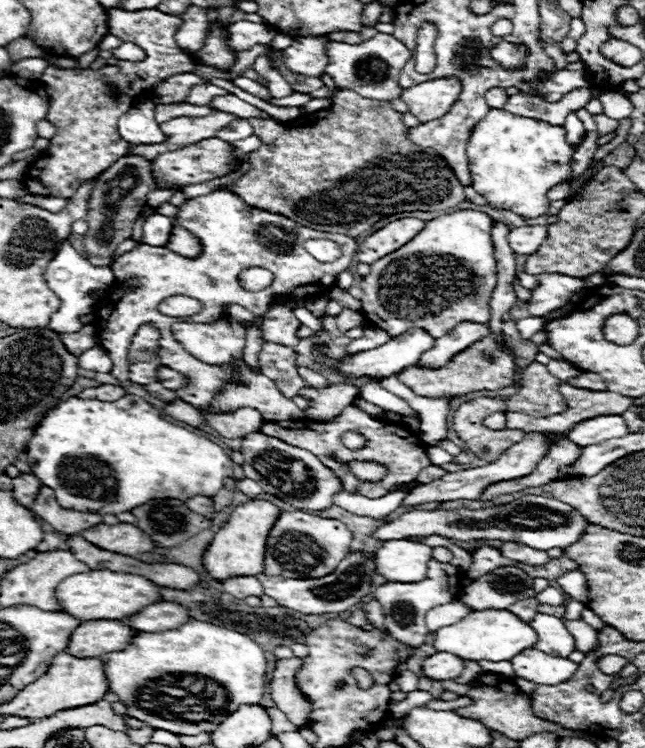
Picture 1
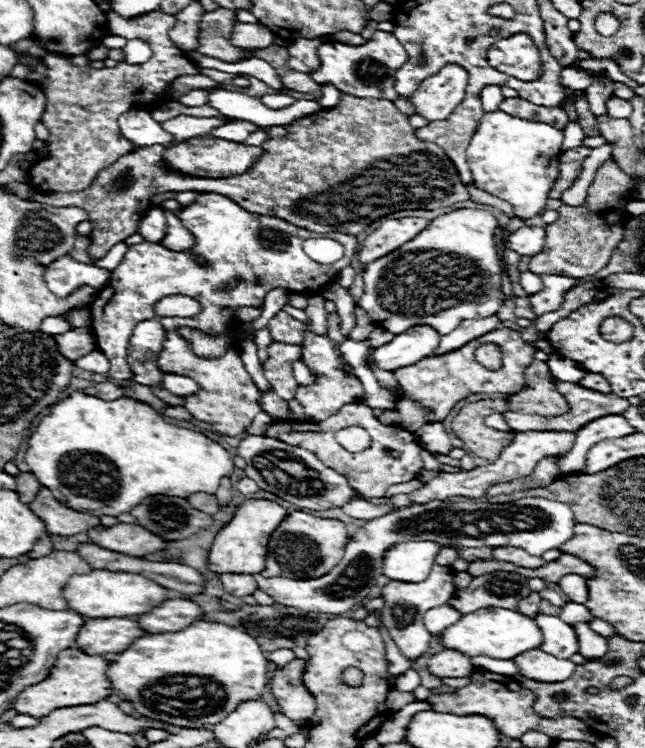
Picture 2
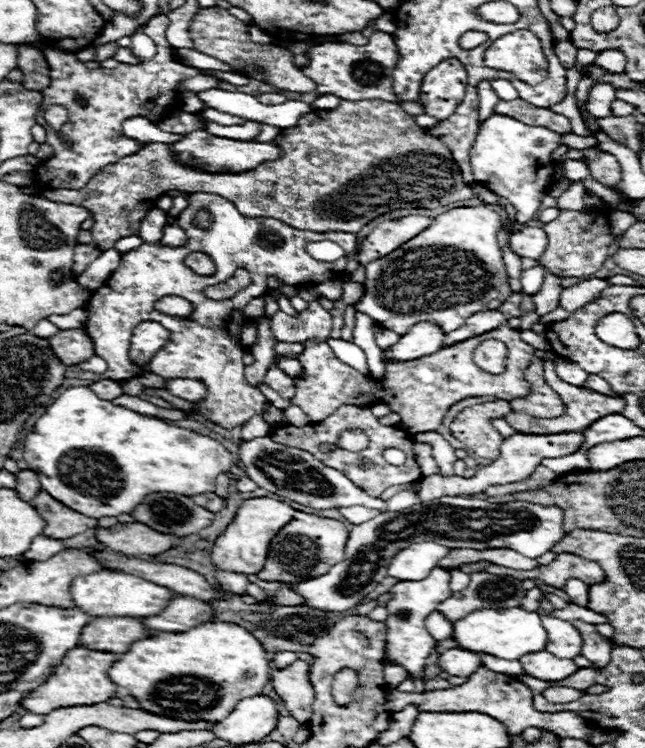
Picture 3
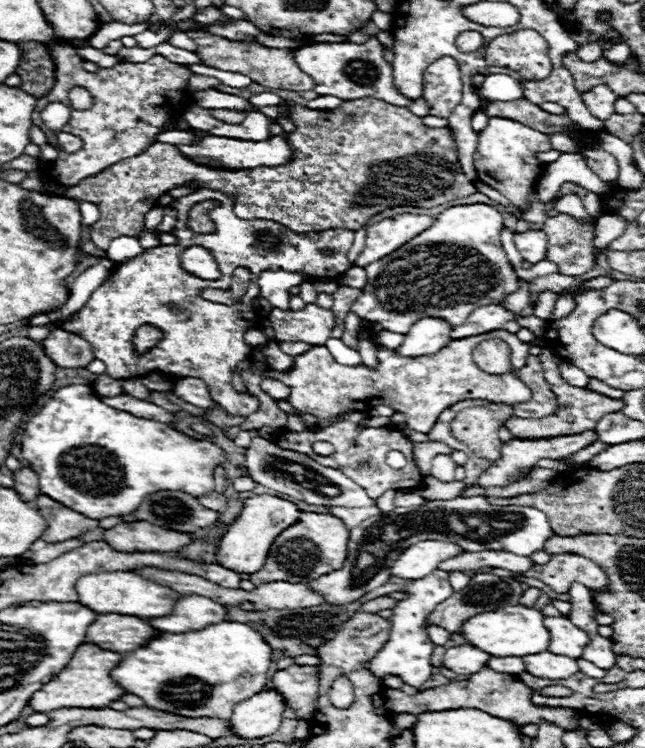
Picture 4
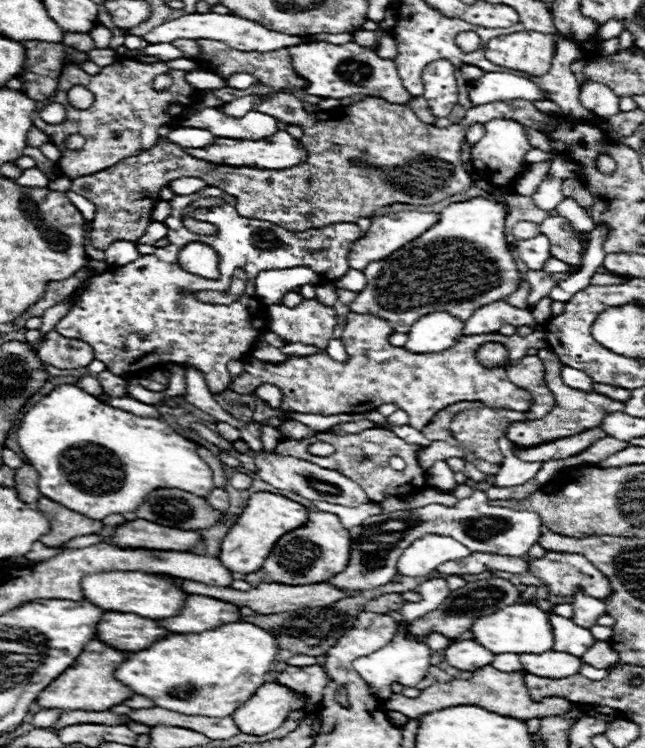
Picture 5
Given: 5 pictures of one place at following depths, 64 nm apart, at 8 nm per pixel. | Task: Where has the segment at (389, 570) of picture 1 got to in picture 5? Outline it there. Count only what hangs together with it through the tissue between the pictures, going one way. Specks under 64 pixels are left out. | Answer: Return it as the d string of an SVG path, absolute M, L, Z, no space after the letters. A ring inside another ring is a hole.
M422 536L402 552L398 560L398 572L404 576L428 576L434 572L436 566L448 562L448 560L458 560L466 558L472 552L458 544L458 540L452 540L450 536Z

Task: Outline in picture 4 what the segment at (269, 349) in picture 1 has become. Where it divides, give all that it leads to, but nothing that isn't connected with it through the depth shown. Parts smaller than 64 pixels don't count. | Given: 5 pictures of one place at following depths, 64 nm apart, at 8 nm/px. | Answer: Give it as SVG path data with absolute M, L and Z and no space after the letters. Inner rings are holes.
M280 342L278 346L288 356L298 356L298 354L304 354L304 352L308 352L312 348L312 346L304 344L304 342ZM266 378L266 380L262 380L262 384L260 384L260 390L264 390L272 400L286 400L288 398L288 394L290 394L290 390L288 390L288 386L284 386L284 384L280 384L280 382L276 382L276 380L270 380L270 378Z

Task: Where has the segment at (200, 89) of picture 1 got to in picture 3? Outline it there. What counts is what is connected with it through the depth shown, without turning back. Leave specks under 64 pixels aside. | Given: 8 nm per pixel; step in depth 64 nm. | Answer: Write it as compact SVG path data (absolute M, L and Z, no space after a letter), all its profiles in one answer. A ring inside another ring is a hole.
M195 92L181 93L180 104L182 104L182 110L186 110L186 112L198 112L204 108L202 100L198 98L198 94Z

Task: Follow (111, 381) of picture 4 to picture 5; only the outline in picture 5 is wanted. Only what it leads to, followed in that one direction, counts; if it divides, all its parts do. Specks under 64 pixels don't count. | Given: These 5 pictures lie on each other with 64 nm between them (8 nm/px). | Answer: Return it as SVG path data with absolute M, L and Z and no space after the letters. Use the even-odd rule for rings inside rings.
M104 370L104 372L98 374L98 380L100 380L102 388L104 388L104 394L108 394L112 398L124 398L124 396L128 396L128 390L126 390L128 378L122 378L122 376L116 376L116 374Z

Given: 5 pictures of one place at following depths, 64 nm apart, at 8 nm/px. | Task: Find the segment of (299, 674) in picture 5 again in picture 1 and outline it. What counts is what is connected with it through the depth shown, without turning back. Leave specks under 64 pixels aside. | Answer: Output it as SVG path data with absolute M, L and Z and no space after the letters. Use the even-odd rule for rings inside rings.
M300 658L278 660L274 678L270 682L272 700L288 716L288 720L296 726L304 726L306 718L312 714L310 700L306 700L306 696L302 696L298 684L296 684L296 672L300 670L300 666L302 666Z

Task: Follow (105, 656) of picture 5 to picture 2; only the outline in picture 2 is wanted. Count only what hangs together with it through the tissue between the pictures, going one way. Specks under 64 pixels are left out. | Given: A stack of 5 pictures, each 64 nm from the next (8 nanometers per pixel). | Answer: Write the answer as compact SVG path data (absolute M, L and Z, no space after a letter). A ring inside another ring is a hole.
M70 648L66 652L60 652L58 660L54 662L54 668L50 670L48 678L40 684L34 684L18 694L12 708L30 714L36 718L48 716L56 708L70 708L70 706L84 706L84 704L96 704L112 694L112 684L106 676L106 668L110 666L110 660L104 656L90 656L84 654L78 648Z

